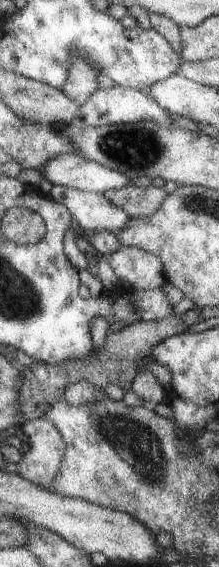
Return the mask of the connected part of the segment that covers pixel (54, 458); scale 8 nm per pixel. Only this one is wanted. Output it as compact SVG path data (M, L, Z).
M44 417L26 421L20 429L28 437L30 447L16 463L16 475L52 491L52 481L58 475L58 467L66 449L60 431Z

